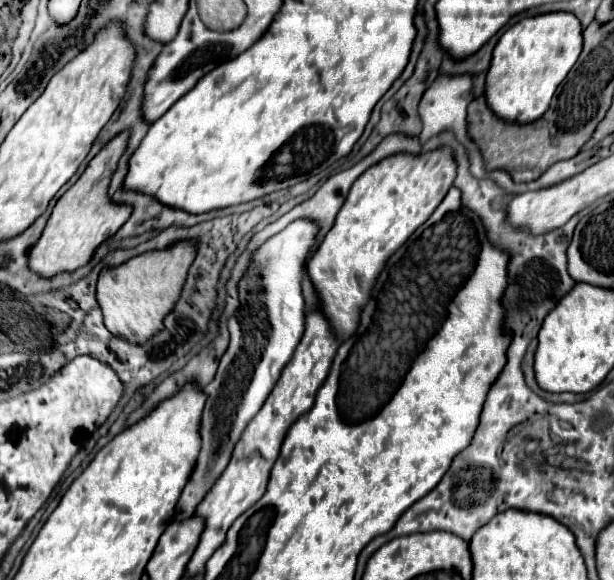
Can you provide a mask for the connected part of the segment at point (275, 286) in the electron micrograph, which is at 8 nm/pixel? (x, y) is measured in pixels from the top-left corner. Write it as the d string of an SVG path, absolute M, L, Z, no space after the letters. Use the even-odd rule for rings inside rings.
M307 217L295 219L283 231L269 237L249 261L245 275L239 279L239 311L229 319L231 343L221 357L215 379L203 389L209 399L201 419L201 453L195 471L185 485L175 519L191 517L203 495L213 487L231 459L231 451L241 437L247 423L265 403L277 375L293 357L293 351L301 339L305 321L305 301L301 293L303 269L319 233L319 223Z

